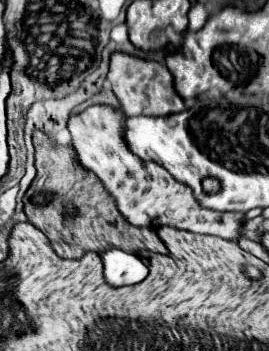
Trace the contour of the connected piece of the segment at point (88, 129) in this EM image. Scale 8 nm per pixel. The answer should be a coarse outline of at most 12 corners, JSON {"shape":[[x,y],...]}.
{"shape":[[110,106],[70,116],[78,162],[132,226],[238,238],[240,212],[202,208],[142,162]]}

